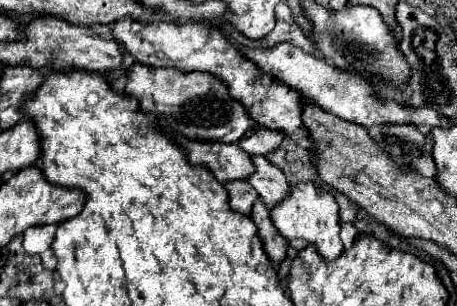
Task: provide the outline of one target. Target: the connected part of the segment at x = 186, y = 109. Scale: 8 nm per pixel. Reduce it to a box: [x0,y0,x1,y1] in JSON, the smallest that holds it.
[125,63,257,143]

